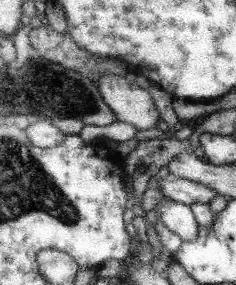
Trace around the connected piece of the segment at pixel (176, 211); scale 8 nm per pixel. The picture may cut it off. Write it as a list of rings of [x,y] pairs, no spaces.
[[[164,200],[156,204],[155,211],[157,220],[169,231],[178,235],[181,241],[191,241],[197,238],[199,225],[187,204]]]

